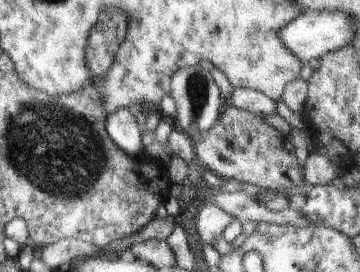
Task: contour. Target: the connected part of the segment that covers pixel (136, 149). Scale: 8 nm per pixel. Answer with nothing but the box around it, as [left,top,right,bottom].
[105,108,144,158]

